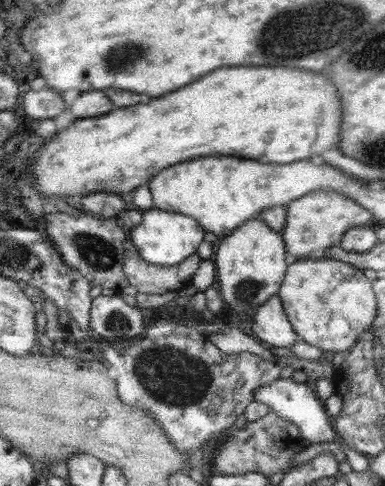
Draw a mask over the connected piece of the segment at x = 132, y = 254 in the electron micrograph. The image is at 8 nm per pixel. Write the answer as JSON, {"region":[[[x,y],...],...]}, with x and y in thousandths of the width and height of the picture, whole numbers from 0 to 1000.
{"region":[[[338,494],[325,500],[325,562],[338,588],[369,605],[410,605],[460,601],[499,584],[525,529],[504,521],[488,535],[462,545],[410,545],[377,537],[366,516]]]}

